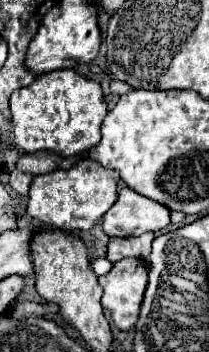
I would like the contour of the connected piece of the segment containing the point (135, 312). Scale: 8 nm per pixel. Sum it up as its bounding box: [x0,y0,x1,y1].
[99,258,147,330]

